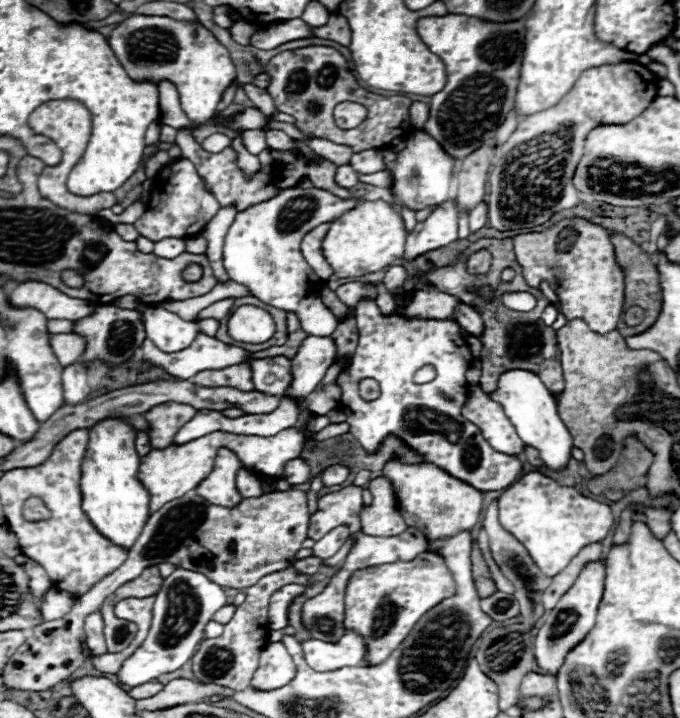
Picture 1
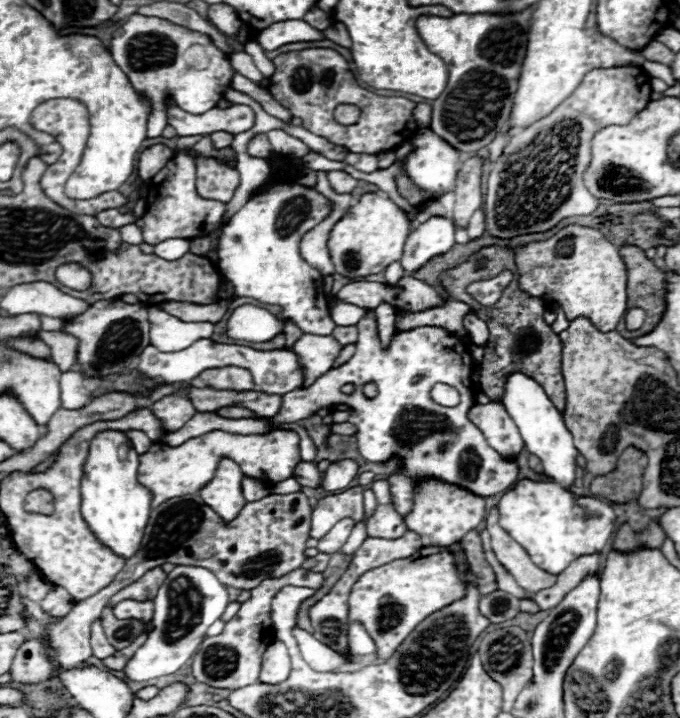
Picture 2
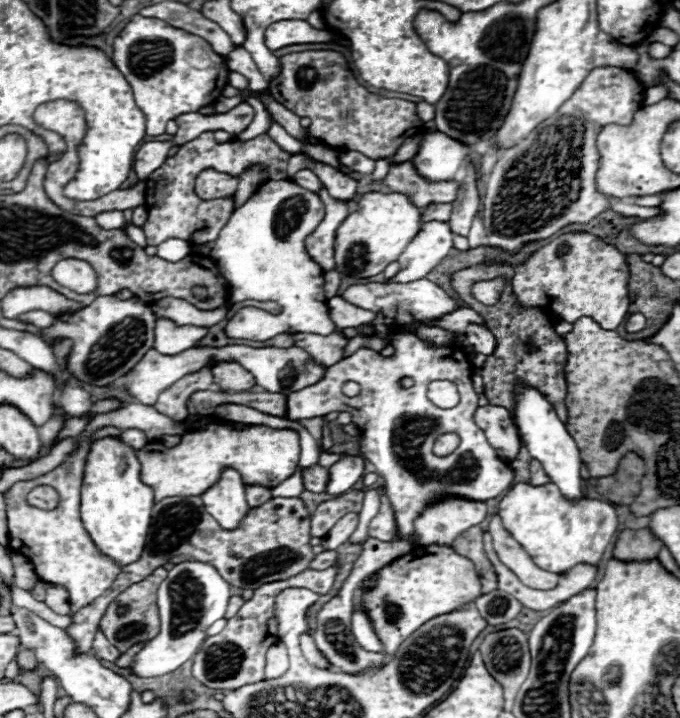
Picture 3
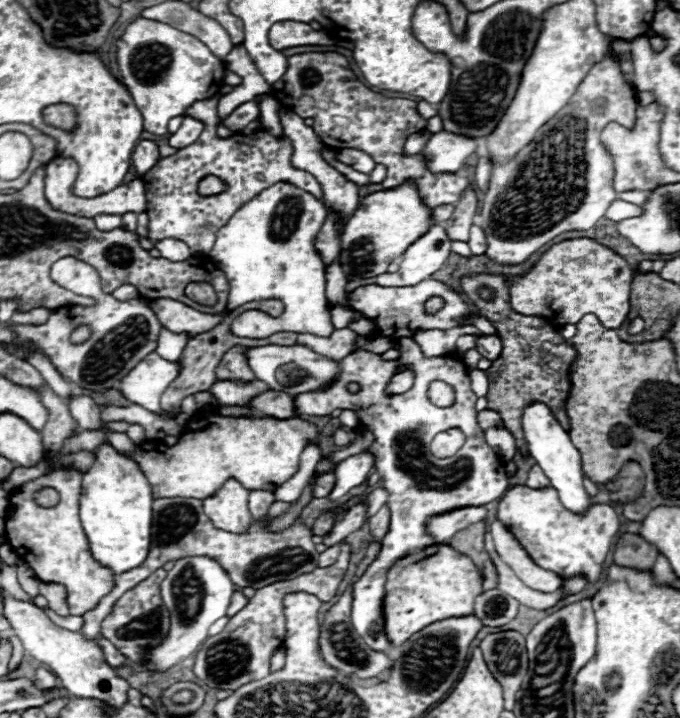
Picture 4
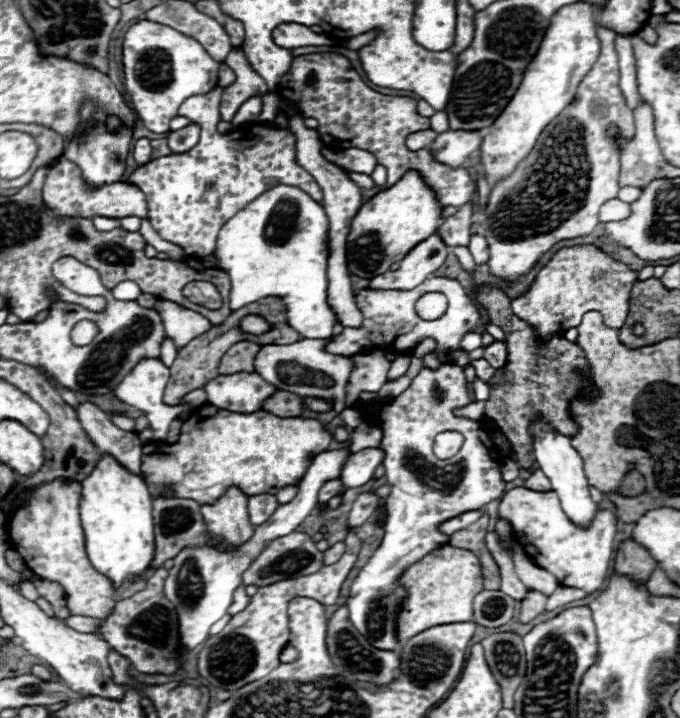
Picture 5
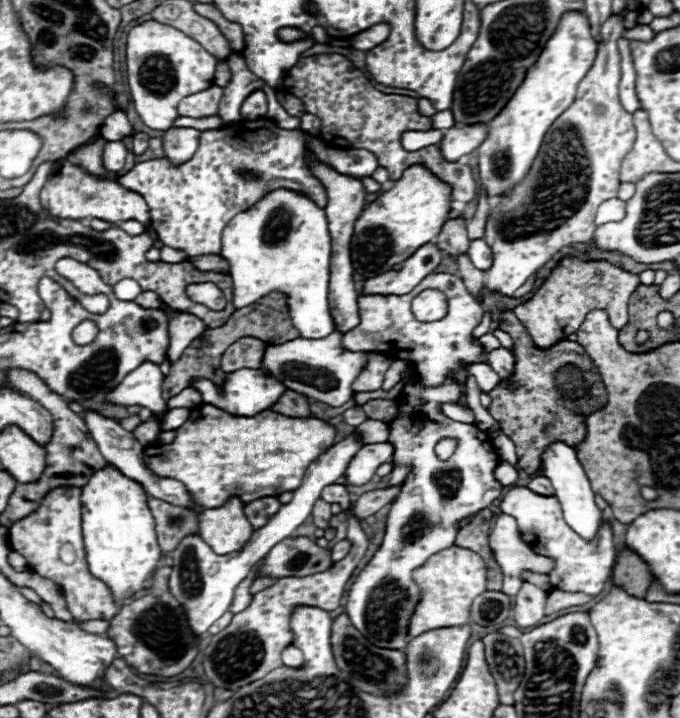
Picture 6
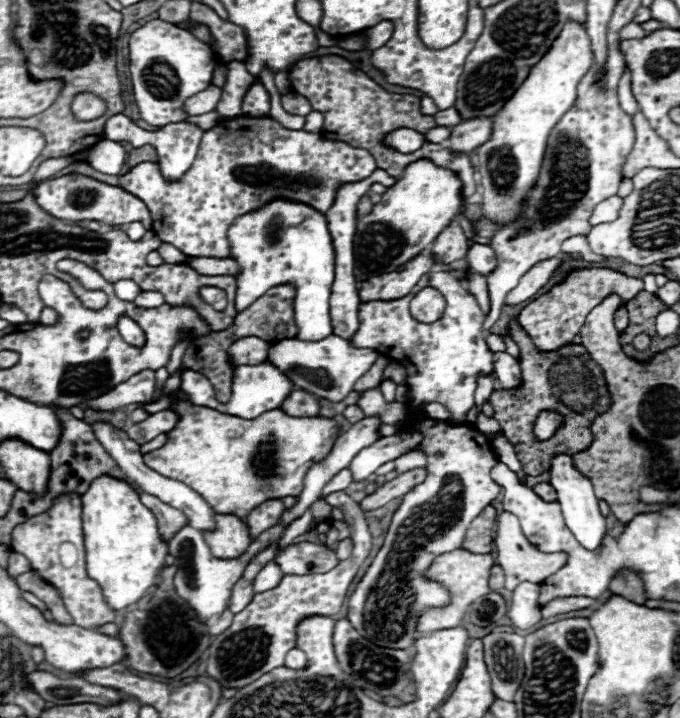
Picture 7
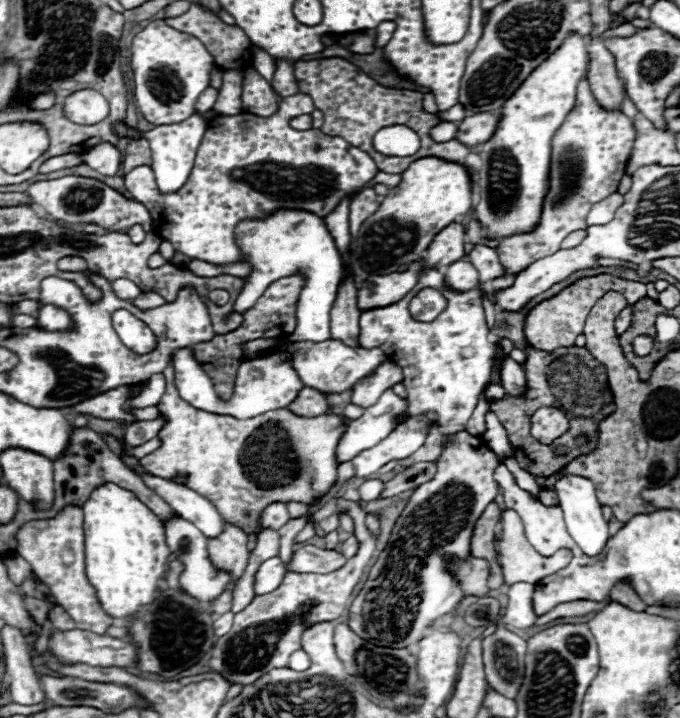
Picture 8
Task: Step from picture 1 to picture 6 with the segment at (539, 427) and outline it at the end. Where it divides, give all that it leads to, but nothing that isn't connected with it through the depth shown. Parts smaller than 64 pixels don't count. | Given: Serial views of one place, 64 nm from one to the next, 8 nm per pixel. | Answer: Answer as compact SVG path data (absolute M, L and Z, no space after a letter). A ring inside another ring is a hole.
M562 442L552 444L552 448L544 452L542 472L554 486L554 494L562 506L566 524L572 526L572 530L576 530L576 534L580 534L580 538L584 538L586 542L592 542L600 524L602 524L602 512L594 502L594 492L592 492L590 480L586 478L584 468L580 466L580 462L576 458L576 450L562 444Z

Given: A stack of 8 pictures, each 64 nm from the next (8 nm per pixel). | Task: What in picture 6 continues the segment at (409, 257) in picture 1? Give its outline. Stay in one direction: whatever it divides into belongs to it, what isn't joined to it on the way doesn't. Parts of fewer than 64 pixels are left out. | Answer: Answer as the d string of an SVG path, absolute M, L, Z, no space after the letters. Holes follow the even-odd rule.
M424 244L412 258L402 264L402 270L370 278L362 286L362 294L408 294L422 282L442 260L442 252L434 244Z

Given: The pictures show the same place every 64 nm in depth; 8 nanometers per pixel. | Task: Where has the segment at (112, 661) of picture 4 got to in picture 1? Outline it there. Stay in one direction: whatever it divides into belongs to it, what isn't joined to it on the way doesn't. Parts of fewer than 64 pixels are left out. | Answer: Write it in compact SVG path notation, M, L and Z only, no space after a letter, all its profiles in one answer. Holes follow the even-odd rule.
M100 612L90 614L86 618L86 642L88 642L88 648L90 648L92 656L96 656L96 654L108 654L108 648L106 648L102 630L104 630L102 614Z

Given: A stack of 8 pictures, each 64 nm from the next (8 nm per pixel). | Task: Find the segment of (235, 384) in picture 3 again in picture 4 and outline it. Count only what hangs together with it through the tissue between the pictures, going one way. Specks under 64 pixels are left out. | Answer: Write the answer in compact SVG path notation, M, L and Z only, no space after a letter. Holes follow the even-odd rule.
M234 346L232 350L228 350L218 368L216 368L216 378L218 380L226 380L226 378L240 378L240 380L252 380L254 374L248 366L246 360L246 346Z

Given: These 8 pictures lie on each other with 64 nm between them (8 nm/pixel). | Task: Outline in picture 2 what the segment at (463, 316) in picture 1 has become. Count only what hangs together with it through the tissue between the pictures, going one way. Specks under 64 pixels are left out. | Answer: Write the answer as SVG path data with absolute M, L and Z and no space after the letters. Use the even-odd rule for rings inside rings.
M476 314L464 316L464 328L466 328L466 332L468 332L470 342L474 342L476 346L482 346L482 348L488 344L488 338L490 338L488 326L486 326L486 322L480 320Z

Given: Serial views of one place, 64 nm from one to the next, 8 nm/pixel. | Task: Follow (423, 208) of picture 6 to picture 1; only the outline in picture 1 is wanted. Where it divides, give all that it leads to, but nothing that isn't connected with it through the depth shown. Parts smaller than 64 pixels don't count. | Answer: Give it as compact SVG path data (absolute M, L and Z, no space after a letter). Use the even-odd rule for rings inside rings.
M362 200L356 208L332 222L322 242L322 250L338 278L358 278L378 272L400 260L404 256L406 236L408 230L404 228L404 220L392 208L392 204L384 200Z

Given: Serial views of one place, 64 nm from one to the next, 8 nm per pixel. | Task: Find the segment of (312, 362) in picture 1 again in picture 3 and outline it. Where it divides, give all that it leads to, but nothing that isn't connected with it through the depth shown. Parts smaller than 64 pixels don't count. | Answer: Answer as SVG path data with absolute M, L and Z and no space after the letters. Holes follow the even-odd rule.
M298 332L294 334L294 346L304 348L316 362L322 362L324 366L332 366L344 356L348 340L340 332L332 332L330 336L318 336L318 334L306 334Z

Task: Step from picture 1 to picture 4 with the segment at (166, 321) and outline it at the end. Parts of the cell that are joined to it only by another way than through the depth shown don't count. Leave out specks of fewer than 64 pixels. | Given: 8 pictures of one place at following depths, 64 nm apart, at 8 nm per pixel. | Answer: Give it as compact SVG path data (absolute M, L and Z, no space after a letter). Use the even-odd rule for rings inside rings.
M162 328L160 338L158 338L156 354L160 354L162 358L166 358L168 362L176 362L180 358L180 352L184 350L186 342L188 342L186 334L172 334L166 328Z

